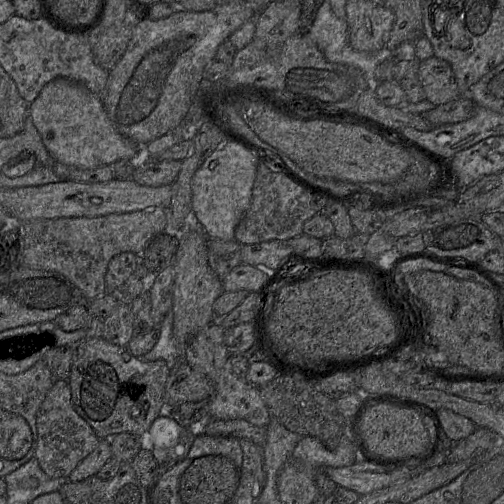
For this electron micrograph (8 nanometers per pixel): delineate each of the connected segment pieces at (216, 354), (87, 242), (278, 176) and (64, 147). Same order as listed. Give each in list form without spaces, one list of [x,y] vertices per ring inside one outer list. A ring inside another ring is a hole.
[[[215,320],[196,333],[185,353],[185,362],[205,374],[212,382],[214,393],[207,400],[208,415],[219,420],[242,419],[254,426],[267,428],[271,417],[261,397],[260,388],[234,373],[230,362],[231,355],[224,343],[224,334],[225,329]]]
[[[154,207],[147,210],[110,214],[94,218],[56,218],[42,219],[15,223],[18,240],[8,237],[14,247],[15,262],[42,271],[55,271],[71,281],[85,297],[86,302],[94,300],[104,294],[106,290],[105,275],[108,264],[117,255],[124,252],[142,254],[149,243],[158,235],[165,232],[167,227],[167,213],[164,207]]]
[[[280,161],[259,164],[251,205],[236,227],[235,241],[240,245],[249,245],[271,240],[288,240],[303,234],[305,221],[318,213],[313,194],[315,193],[293,177]]]
[[[60,77],[46,84],[30,104],[29,117],[50,155],[62,164],[96,169],[121,159],[137,160],[139,155],[140,145],[116,131],[103,100],[71,79]]]

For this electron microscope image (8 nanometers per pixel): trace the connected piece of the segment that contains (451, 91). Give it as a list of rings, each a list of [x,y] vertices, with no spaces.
[[[435,56],[421,61],[419,77],[425,99],[435,106],[458,99],[460,95],[451,65]]]

